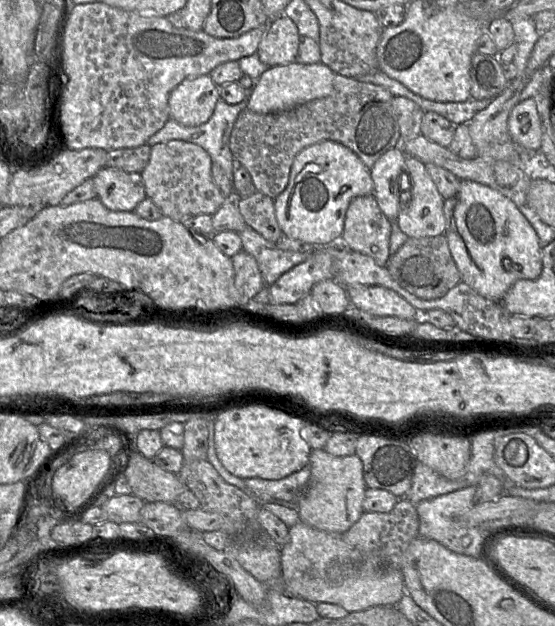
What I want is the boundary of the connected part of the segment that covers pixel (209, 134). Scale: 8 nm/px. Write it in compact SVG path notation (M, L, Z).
M250 91L247 92L245 99L237 104L228 104L220 98L216 103L211 118L200 126L187 127L170 118L158 132L148 139L147 144L152 147L155 144L170 140L183 140L197 144L208 152L213 163L218 164L232 180L232 163L234 157L230 150L230 136L238 115L243 109L247 108L249 97Z

